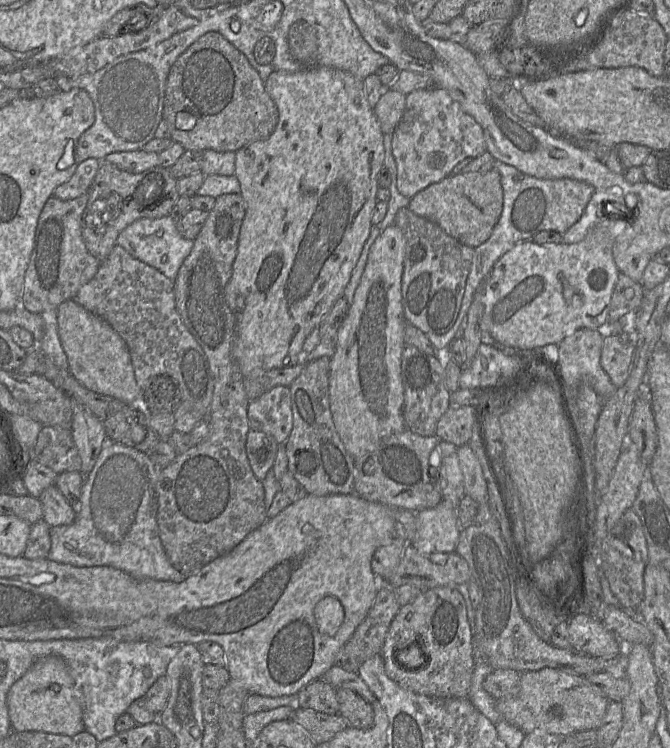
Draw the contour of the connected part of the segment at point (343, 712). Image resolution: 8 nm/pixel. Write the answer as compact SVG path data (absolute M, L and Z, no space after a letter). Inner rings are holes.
M338 689L339 714L347 721L348 727L369 729L374 723L371 703L348 689Z

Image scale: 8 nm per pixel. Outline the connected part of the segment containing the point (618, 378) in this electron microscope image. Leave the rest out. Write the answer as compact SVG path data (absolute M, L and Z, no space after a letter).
M630 324L623 332L604 338L601 366L616 388L622 387L629 377L637 341L637 333Z

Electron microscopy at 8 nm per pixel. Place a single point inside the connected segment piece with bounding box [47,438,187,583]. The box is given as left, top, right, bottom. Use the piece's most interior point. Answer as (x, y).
(116, 525)

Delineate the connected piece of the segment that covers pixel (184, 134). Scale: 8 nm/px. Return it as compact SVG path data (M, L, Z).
M210 31L198 38L184 51L171 66L167 81L164 98L162 119L168 123L171 140L180 143L185 150L215 150L218 152L234 151L255 141L268 138L274 131L278 122L278 109L272 98L265 90L265 82L259 73L250 65L246 56L226 40L219 32Z

